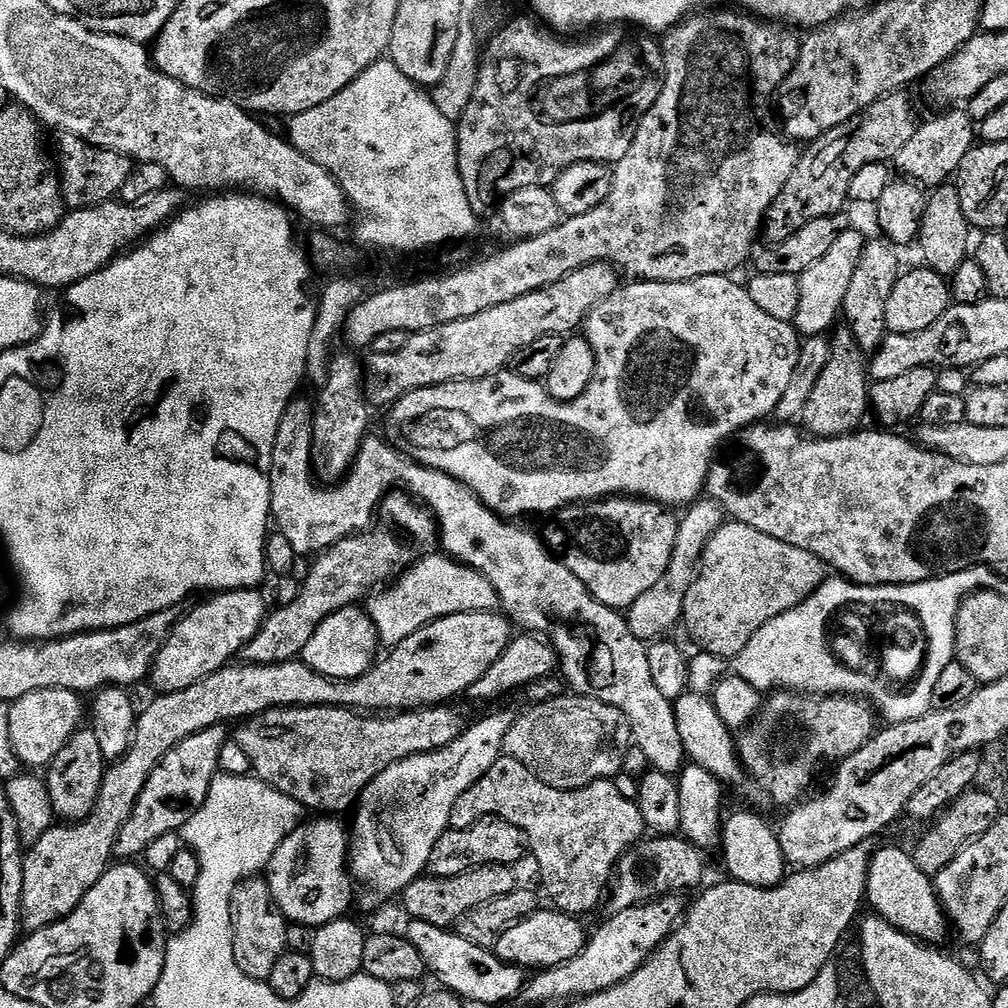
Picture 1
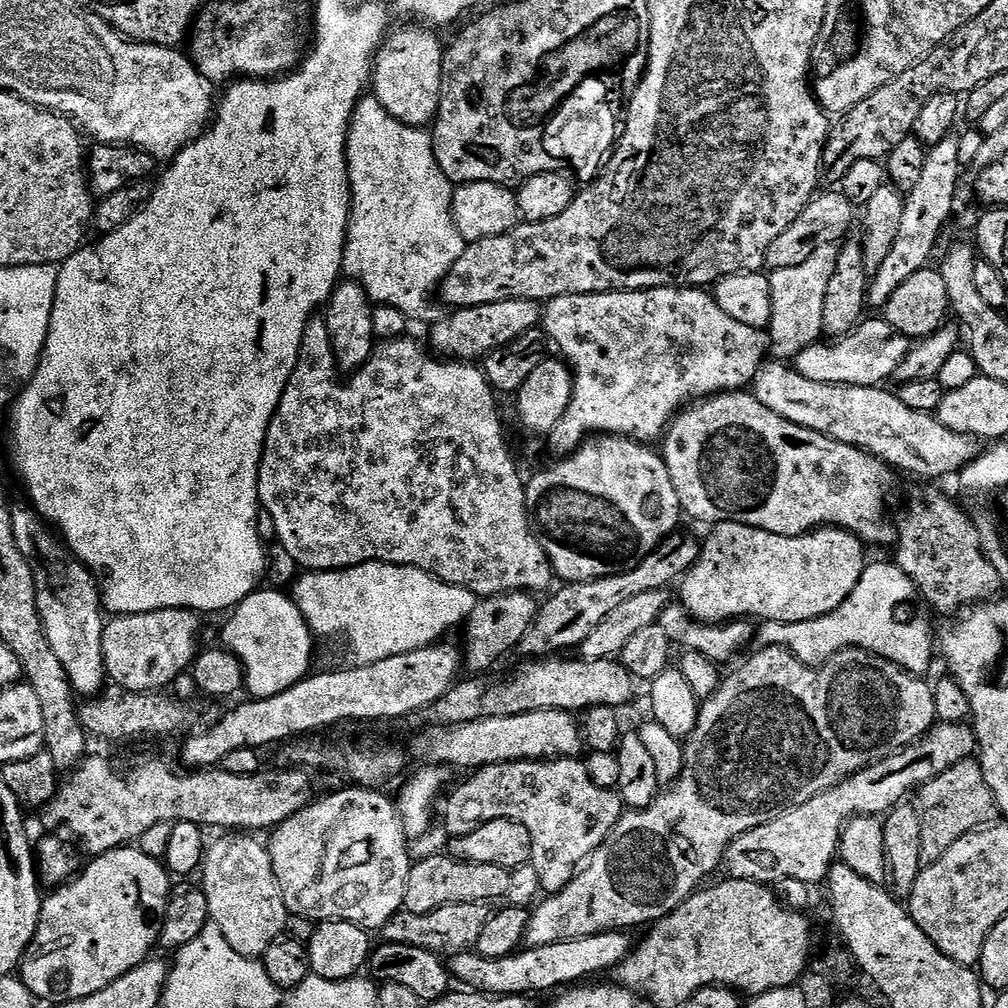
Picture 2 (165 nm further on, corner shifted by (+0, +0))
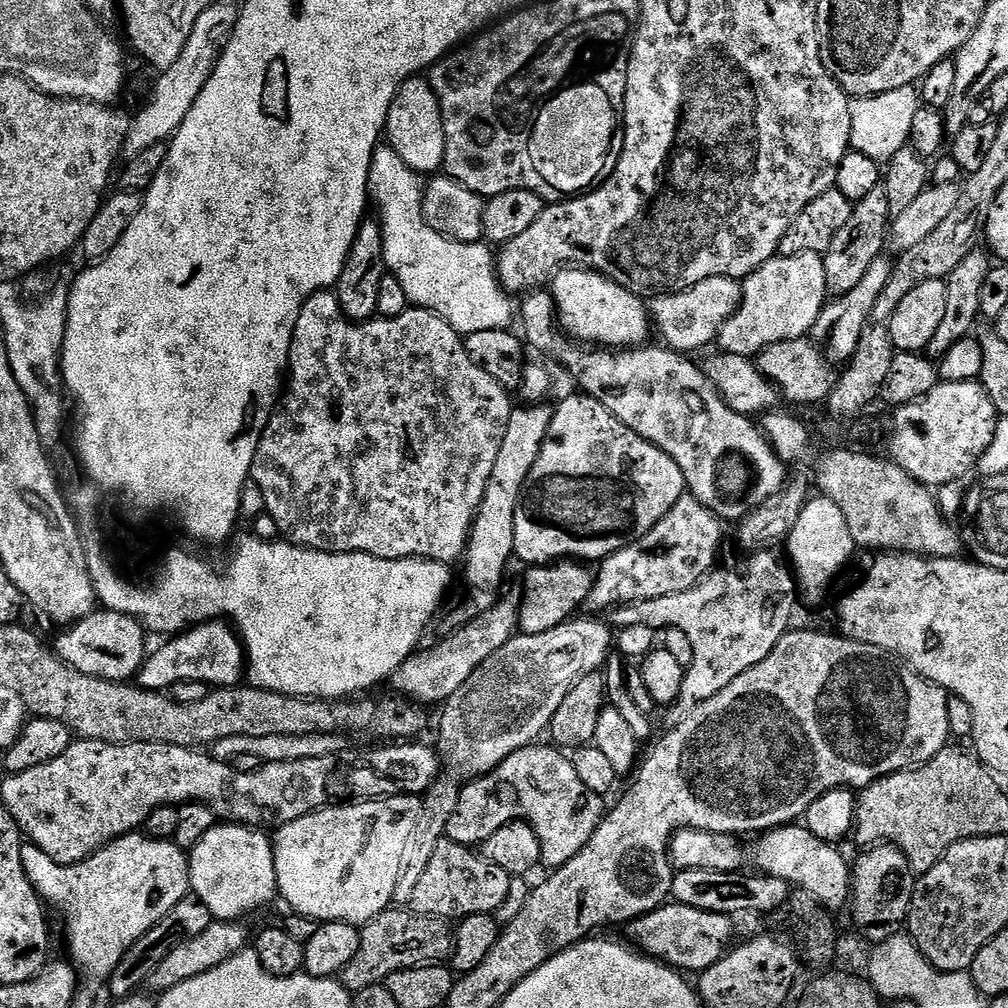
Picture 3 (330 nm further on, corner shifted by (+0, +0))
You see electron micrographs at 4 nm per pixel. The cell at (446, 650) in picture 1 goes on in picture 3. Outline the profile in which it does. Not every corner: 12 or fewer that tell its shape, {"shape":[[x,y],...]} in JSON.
{"shape":[[580,562],[527,569],[518,604],[523,634],[571,620],[592,589]]}

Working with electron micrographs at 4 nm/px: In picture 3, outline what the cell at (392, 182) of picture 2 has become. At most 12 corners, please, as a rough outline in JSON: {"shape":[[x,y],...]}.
{"shape":[[386,144],[368,194],[409,305],[464,338],[513,327],[484,242],[424,221],[423,179]]}

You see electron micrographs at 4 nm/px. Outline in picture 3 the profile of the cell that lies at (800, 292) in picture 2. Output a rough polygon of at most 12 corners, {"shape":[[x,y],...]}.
{"shape":[[821,253],[777,254],[743,281],[719,347],[755,358],[811,333]]}

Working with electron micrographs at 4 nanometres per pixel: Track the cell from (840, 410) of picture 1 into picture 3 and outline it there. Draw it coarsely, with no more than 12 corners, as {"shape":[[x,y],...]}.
{"shape":[[883,187],[855,201],[823,253],[826,286],[844,296],[881,259]]}

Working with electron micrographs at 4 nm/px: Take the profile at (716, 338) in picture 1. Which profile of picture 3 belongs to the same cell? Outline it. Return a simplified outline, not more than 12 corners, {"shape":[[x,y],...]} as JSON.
{"shape":[[600,272],[550,284],[567,335],[613,350],[649,343],[650,308]]}

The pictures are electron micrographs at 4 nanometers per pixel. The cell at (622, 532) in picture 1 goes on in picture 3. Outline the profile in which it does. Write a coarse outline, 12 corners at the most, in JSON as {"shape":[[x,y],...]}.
{"shape":[[600,400],[555,405],[514,514],[524,566],[602,562],[686,494]]}

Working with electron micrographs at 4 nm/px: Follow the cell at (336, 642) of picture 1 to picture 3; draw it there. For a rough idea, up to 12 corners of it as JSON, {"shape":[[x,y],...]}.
{"shape":[[227,621],[193,625],[145,657],[141,688],[230,688],[246,672]]}

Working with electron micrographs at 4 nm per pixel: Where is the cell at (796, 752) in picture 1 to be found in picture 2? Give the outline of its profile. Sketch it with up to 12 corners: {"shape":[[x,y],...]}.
{"shape":[[756,650],[527,947],[669,916],[739,836],[901,752],[933,685]]}

